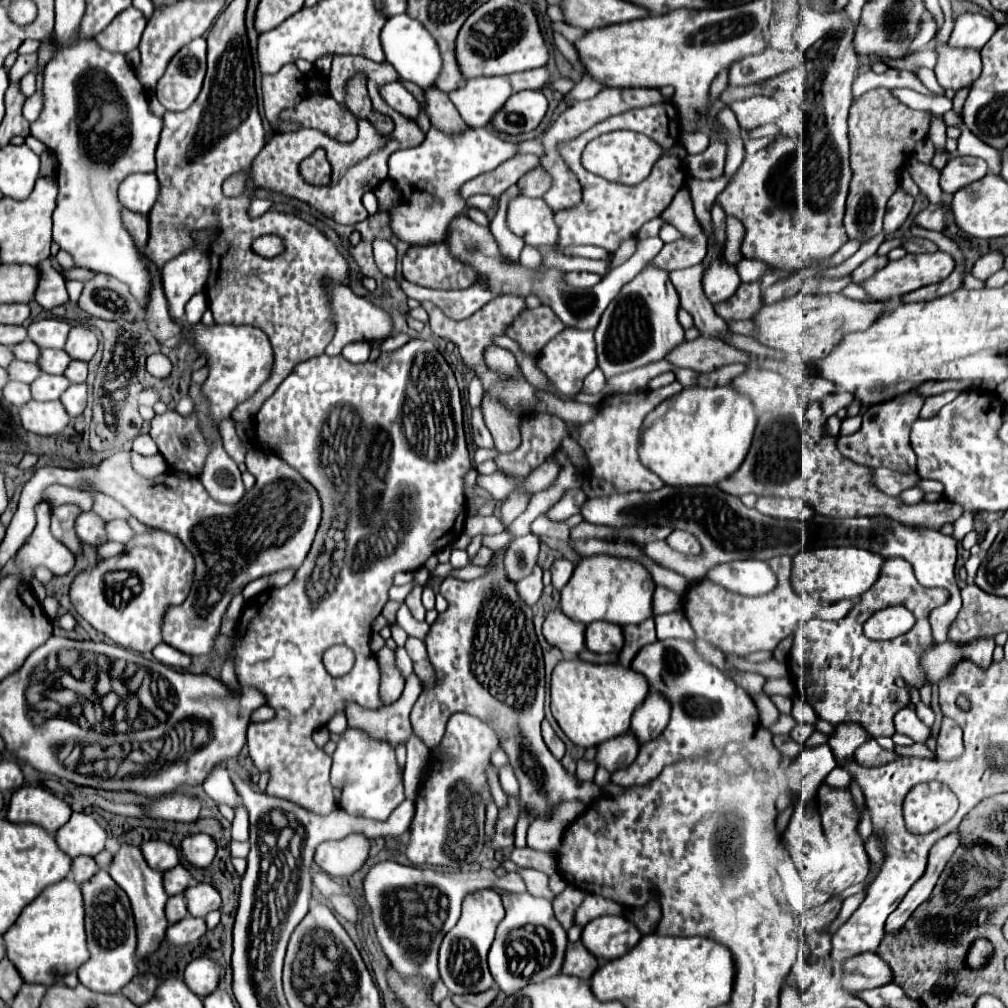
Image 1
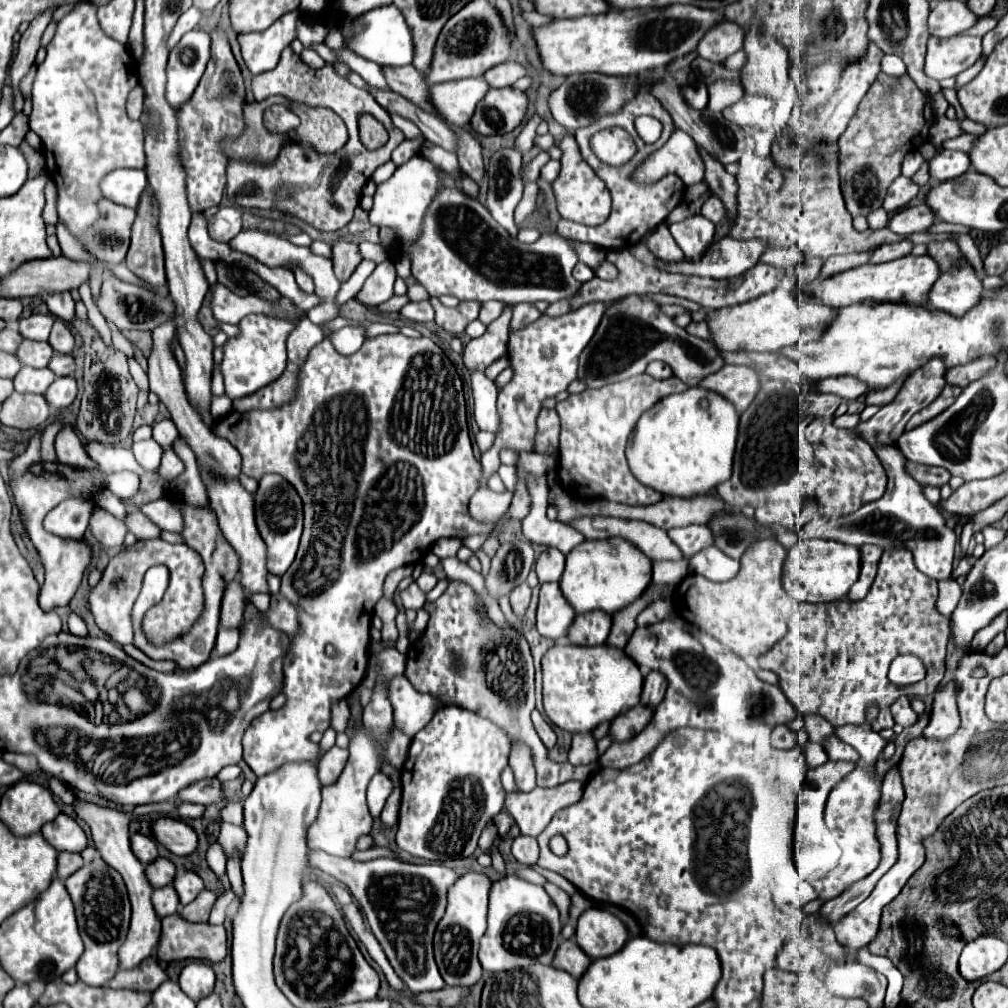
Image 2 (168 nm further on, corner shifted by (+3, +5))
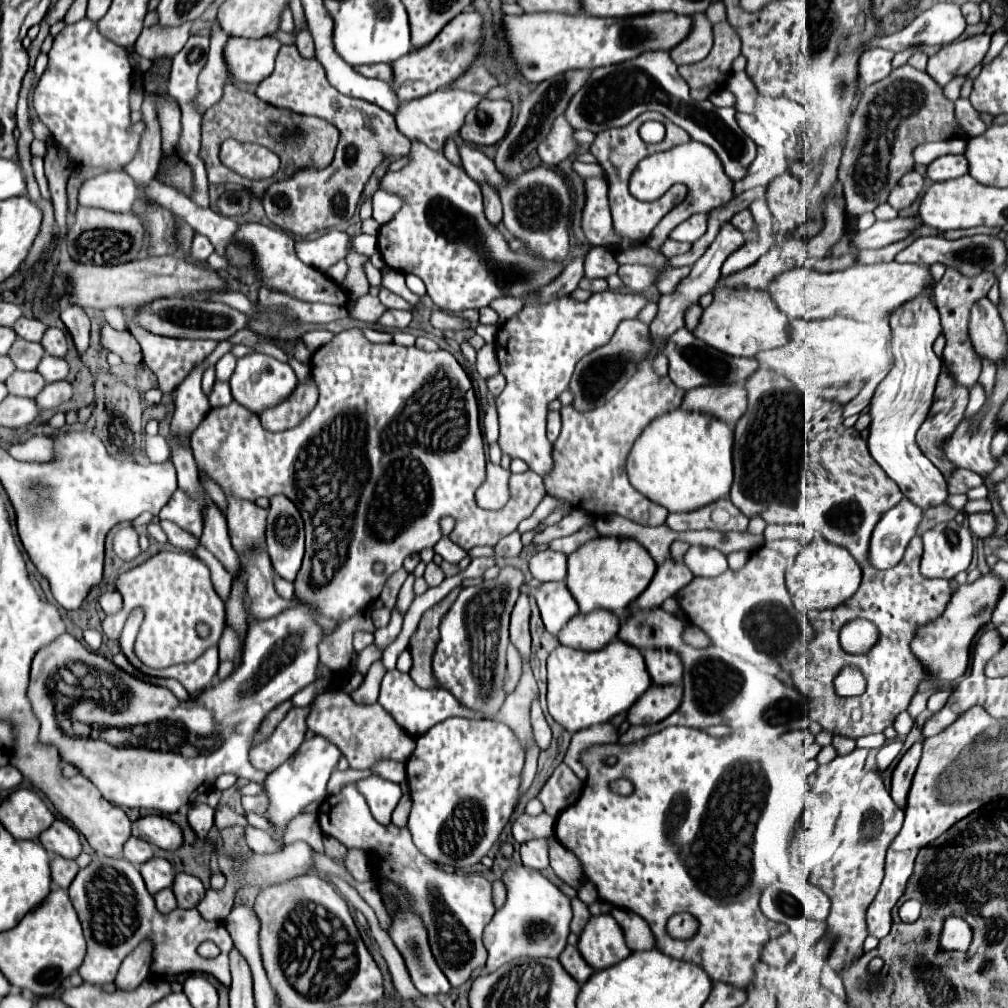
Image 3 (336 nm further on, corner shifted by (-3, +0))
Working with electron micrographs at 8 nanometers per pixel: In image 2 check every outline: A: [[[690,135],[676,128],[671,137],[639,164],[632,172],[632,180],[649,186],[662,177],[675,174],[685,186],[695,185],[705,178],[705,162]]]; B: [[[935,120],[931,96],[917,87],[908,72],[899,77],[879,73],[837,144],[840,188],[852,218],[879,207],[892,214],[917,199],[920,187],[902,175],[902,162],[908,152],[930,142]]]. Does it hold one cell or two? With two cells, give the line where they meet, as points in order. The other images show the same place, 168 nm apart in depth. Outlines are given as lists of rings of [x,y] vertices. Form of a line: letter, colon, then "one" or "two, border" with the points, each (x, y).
A: one
B: two, border (901, 174), (887, 188), (882, 206)

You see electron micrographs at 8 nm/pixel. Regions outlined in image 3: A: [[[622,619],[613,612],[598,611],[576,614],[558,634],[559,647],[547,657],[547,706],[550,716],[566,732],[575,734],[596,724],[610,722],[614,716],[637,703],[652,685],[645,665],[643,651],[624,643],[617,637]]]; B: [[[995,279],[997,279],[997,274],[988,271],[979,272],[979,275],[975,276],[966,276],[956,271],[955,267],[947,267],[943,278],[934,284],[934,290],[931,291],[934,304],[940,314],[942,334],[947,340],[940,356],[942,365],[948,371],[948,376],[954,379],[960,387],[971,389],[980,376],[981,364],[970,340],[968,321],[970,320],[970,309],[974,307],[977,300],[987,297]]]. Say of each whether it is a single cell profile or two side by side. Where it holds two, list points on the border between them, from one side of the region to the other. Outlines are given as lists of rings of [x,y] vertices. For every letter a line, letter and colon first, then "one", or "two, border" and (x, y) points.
A: two, border (617, 637), (595, 650), (575, 649), (567, 645), (560, 645)
B: one

